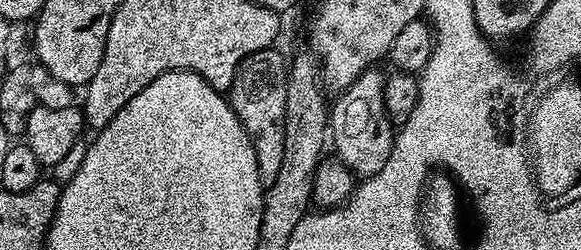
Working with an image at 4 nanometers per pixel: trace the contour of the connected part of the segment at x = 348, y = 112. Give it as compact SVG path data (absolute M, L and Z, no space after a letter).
M369 69L361 73L345 91L339 92L335 96L334 102L330 107L330 147L334 152L335 158L343 163L353 176L361 180L372 179L386 165L386 160L390 158L390 149L396 140L396 131L390 116L384 108L384 80L383 74L379 75L376 69Z

